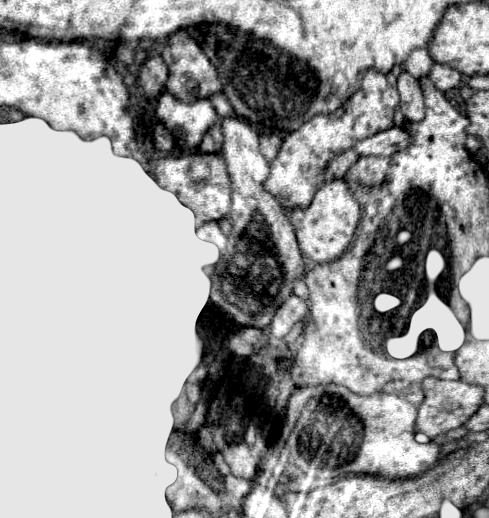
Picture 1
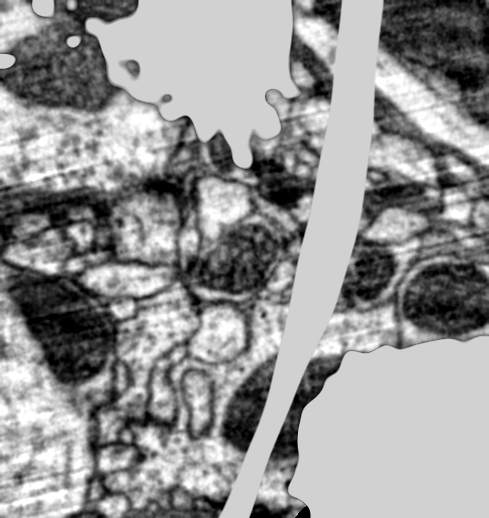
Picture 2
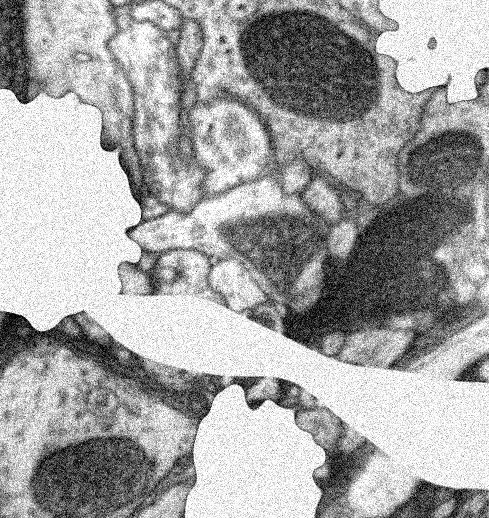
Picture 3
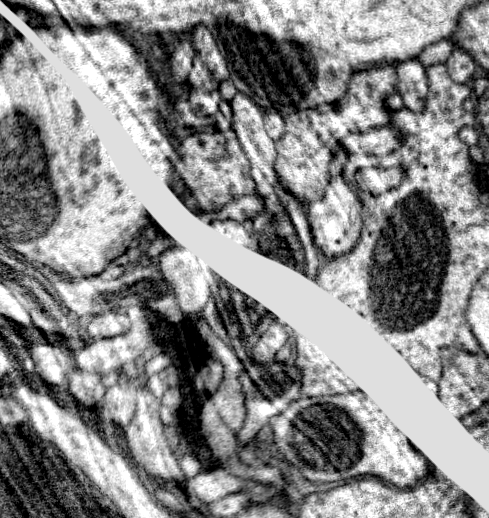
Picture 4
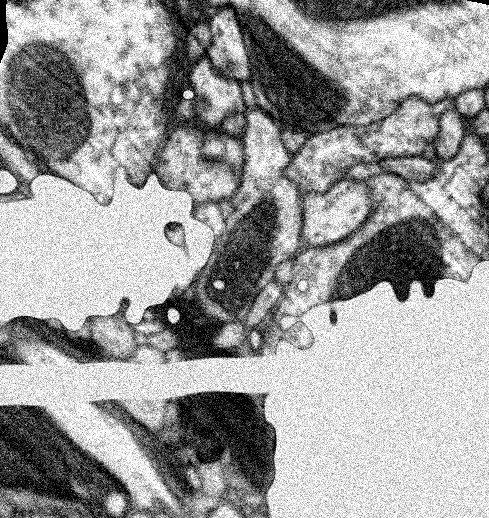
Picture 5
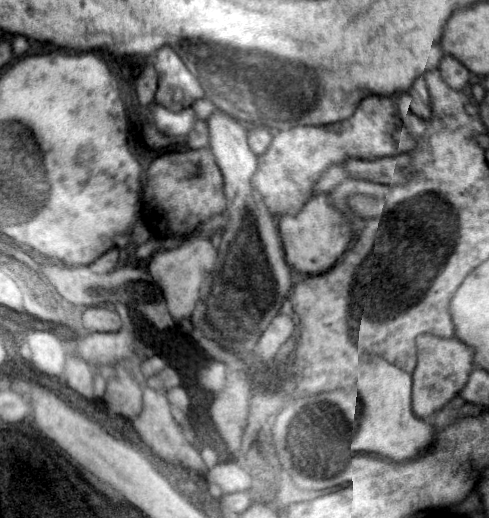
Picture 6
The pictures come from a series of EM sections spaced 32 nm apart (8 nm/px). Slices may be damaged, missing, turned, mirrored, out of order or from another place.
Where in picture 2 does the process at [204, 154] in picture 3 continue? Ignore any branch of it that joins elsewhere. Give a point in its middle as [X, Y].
[224, 332]

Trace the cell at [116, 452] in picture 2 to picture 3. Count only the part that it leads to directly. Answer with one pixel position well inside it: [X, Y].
[167, 16]

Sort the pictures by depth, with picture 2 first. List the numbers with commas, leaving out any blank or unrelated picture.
2, 4, 6, 1, 5, 3

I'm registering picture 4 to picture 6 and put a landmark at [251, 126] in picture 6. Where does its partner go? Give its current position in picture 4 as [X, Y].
[265, 111]

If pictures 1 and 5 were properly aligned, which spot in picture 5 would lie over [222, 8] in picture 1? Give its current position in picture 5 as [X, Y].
[264, 5]

